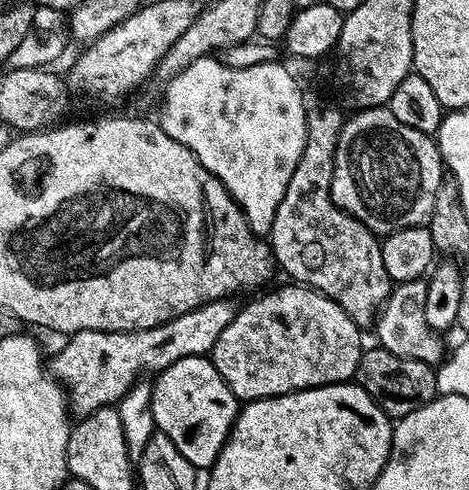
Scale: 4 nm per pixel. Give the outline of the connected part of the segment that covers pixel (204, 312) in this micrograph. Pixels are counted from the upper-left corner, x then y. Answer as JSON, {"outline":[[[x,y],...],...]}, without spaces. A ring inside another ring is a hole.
{"outline":[[[215,300],[204,303],[184,316],[147,330],[82,330],[79,334],[69,335],[63,341],[66,343],[63,344],[62,351],[54,359],[49,359],[48,370],[68,391],[73,413],[85,416],[96,412],[102,406],[114,406],[121,403],[124,395],[134,387],[135,382],[139,381],[141,374],[138,373],[145,366],[154,370],[153,372],[160,372],[164,367],[172,365],[181,358],[197,354],[209,355],[213,351],[216,340],[220,340],[220,332],[224,332],[224,328],[232,324],[235,313],[236,306],[233,306],[230,300]]]}

